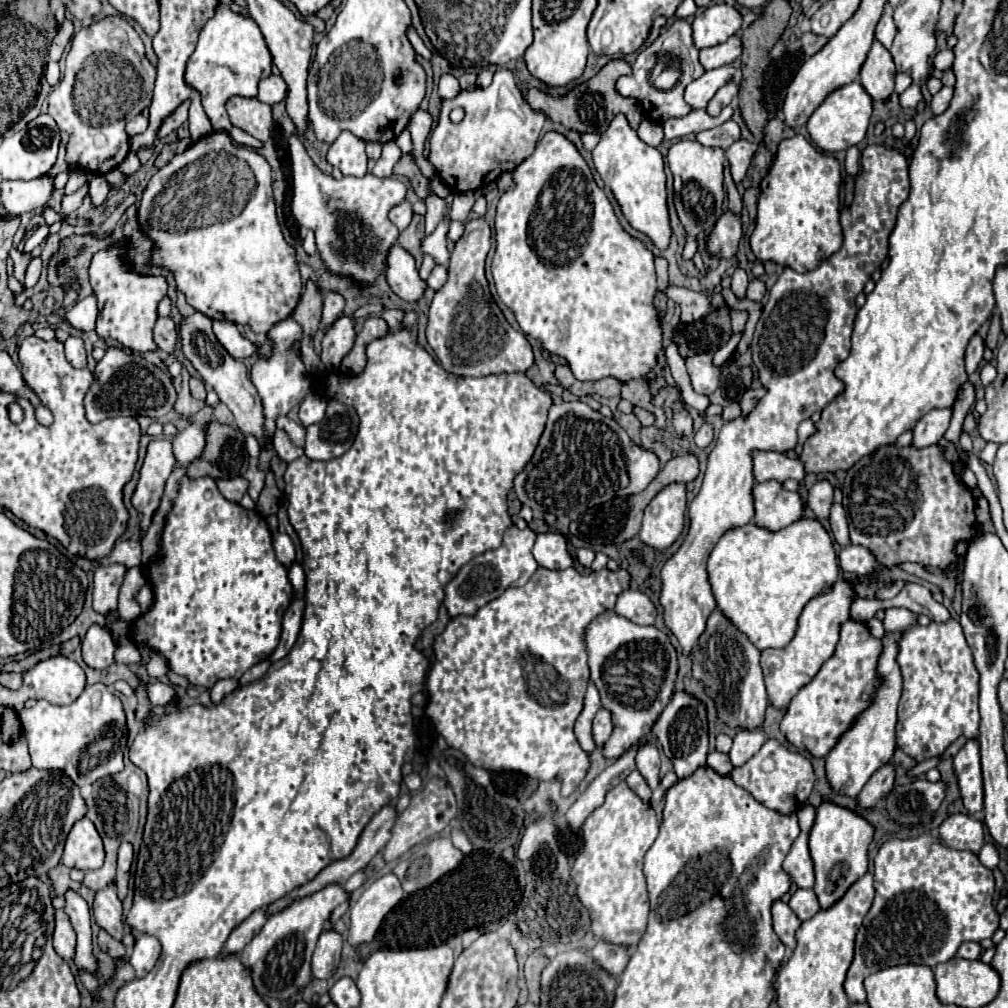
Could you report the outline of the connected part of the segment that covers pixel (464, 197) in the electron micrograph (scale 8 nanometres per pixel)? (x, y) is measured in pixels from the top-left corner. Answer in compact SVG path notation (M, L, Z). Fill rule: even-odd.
M480 190L466 192L466 194L454 194L454 204L452 204L452 210L450 210L450 218L464 222L470 216L470 210L472 210L474 202L480 198L480 194L482 194Z

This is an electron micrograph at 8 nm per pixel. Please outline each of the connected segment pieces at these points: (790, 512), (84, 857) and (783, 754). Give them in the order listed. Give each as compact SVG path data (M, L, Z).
M762 482L754 486L754 522L768 530L782 530L804 514L800 492L788 492L780 482Z
M80 818L72 826L72 830L66 838L62 862L68 868L78 868L78 870L84 870L84 872L96 870L104 864L102 838L88 818Z
M768 738L760 748L760 752L754 754L746 764L734 768L730 776L740 788L748 790L760 804L778 810L782 814L790 814L798 810L798 806L802 806L808 800L814 786L814 772L810 760L800 752L788 750L784 744L780 744L774 738Z

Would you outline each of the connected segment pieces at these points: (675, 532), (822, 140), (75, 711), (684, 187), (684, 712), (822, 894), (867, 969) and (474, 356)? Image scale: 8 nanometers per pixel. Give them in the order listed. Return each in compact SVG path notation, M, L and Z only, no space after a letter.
M672 482L664 486L646 506L640 528L640 540L652 548L668 548L684 528L686 484Z
M850 82L846 86L836 88L832 94L828 94L826 100L812 112L806 126L808 126L808 132L814 140L814 144L820 150L838 152L838 150L846 150L848 146L856 146L866 136L870 118L872 118L872 98L870 98L870 94L866 94L862 84Z
M88 684L68 706L38 700L36 706L24 708L18 716L26 730L34 768L62 770L80 788L124 770L122 754L128 740L126 714L120 698L104 684Z
M678 140L672 144L668 152L668 166L674 174L674 206L680 222L688 230L688 242L682 252L684 260L692 260L696 252L696 236L708 232L718 214L722 214L724 186L722 186L722 170L724 170L724 152L720 148L706 148L696 140Z
M678 690L672 696L672 700L668 702L664 712L660 714L656 724L652 726L652 734L654 734L656 742L660 744L662 752L672 760L674 772L678 778L686 778L696 768L706 766L706 754L708 754L708 746L710 746L706 706L702 702L698 702L698 698L694 698L686 690Z
M822 800L816 808L816 820L810 830L810 856L814 860L816 886L814 892L820 900L820 908L832 906L842 894L868 870L868 846L874 838L874 826L844 806Z
M930 834L910 840L888 840L882 844L874 858L874 888L876 896L862 928L856 934L856 954L844 986L850 1002L866 1002L866 990L862 982L866 976L882 968L898 964L926 964L934 968L936 964L954 958L962 942L982 942L984 938L992 938L992 934L998 930L998 914L992 904L992 870L984 868L976 854L952 850L940 844L936 838L930 838Z
M472 218L464 234L450 250L448 282L436 292L430 312L426 338L438 362L456 376L488 376L502 372L526 372L534 364L532 346L526 336L514 330L494 302L484 274L486 254L490 250L490 226L484 218Z

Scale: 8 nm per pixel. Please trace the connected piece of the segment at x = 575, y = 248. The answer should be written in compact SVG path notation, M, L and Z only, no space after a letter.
M546 132L534 154L514 172L514 188L502 192L495 217L496 254L492 276L500 300L514 312L522 332L562 356L578 380L612 376L620 382L646 378L662 350L662 318L654 306L654 256L640 238L632 238L618 222L606 194L596 186L578 148L560 132Z

